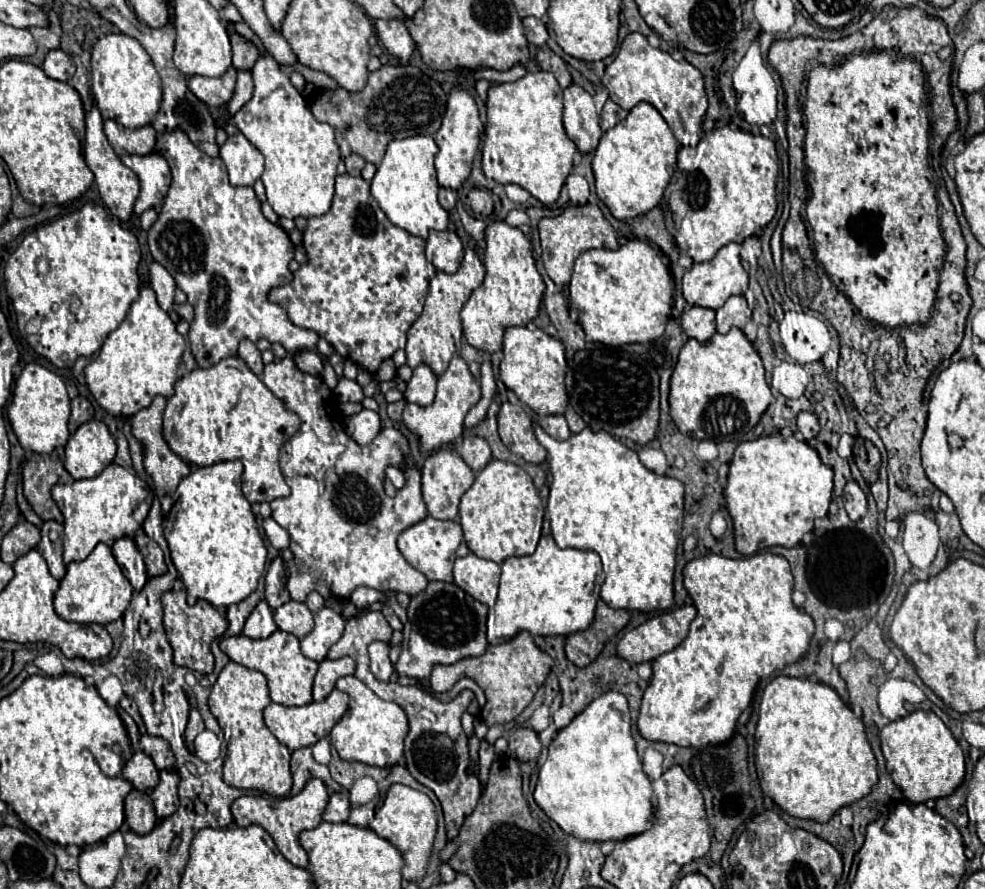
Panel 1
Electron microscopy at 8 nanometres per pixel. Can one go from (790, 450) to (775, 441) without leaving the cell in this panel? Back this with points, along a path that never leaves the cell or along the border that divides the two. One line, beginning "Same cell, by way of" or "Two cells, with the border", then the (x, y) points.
Same cell, by way of (782, 449)

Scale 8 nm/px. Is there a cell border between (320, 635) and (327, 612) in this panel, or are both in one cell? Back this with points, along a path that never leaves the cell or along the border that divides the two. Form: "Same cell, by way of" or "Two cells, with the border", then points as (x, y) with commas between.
Same cell, by way of (323, 622)

